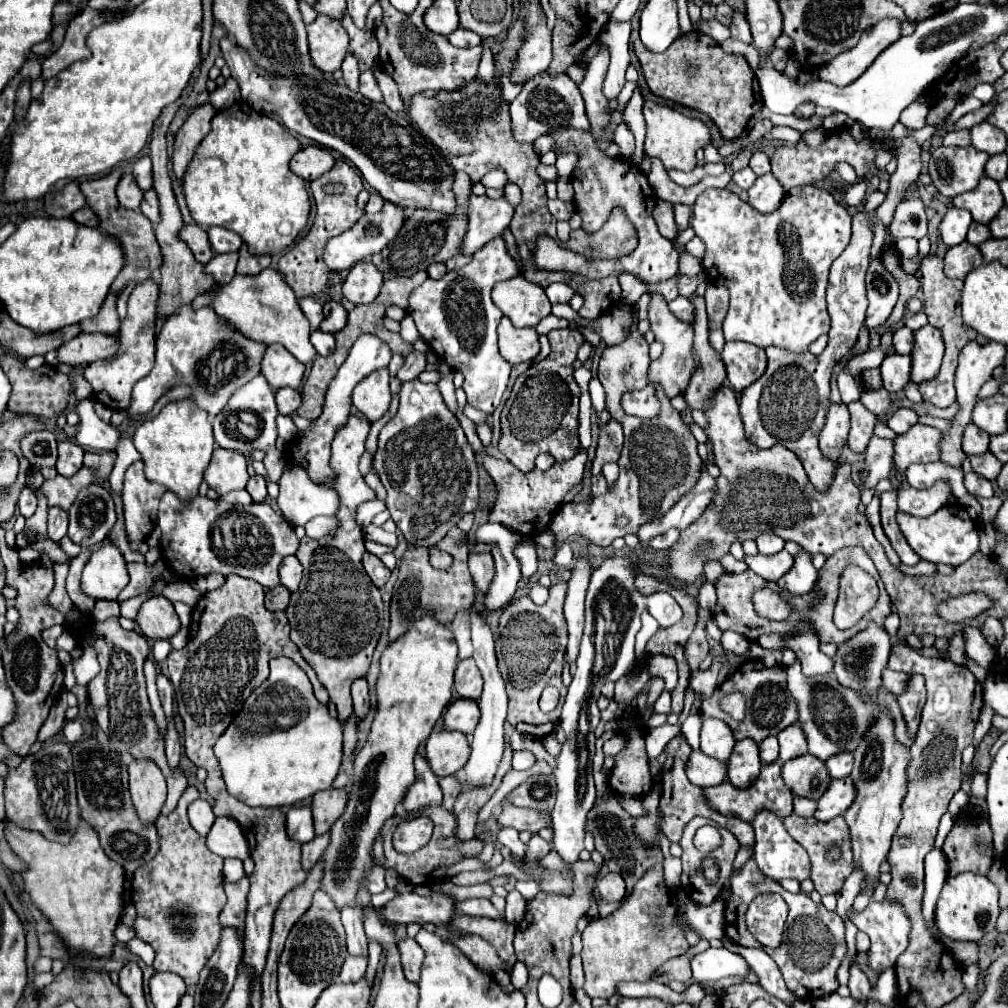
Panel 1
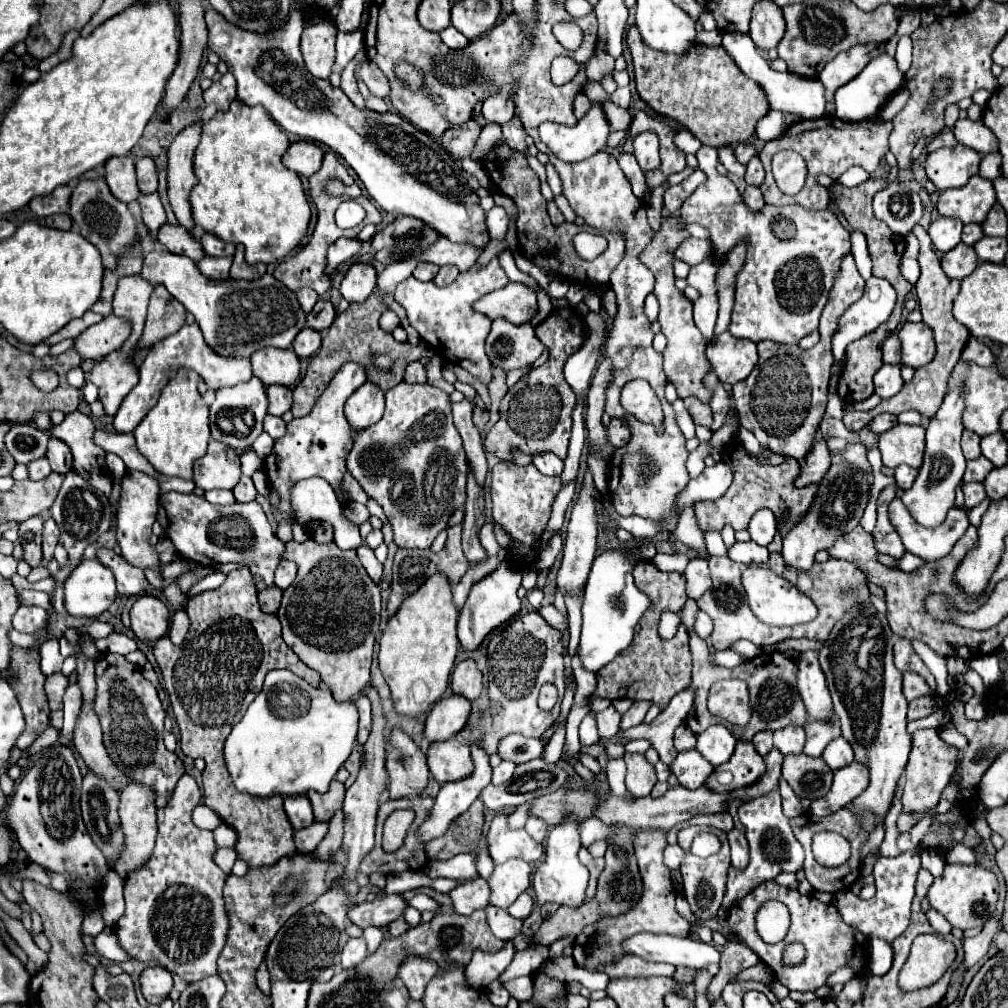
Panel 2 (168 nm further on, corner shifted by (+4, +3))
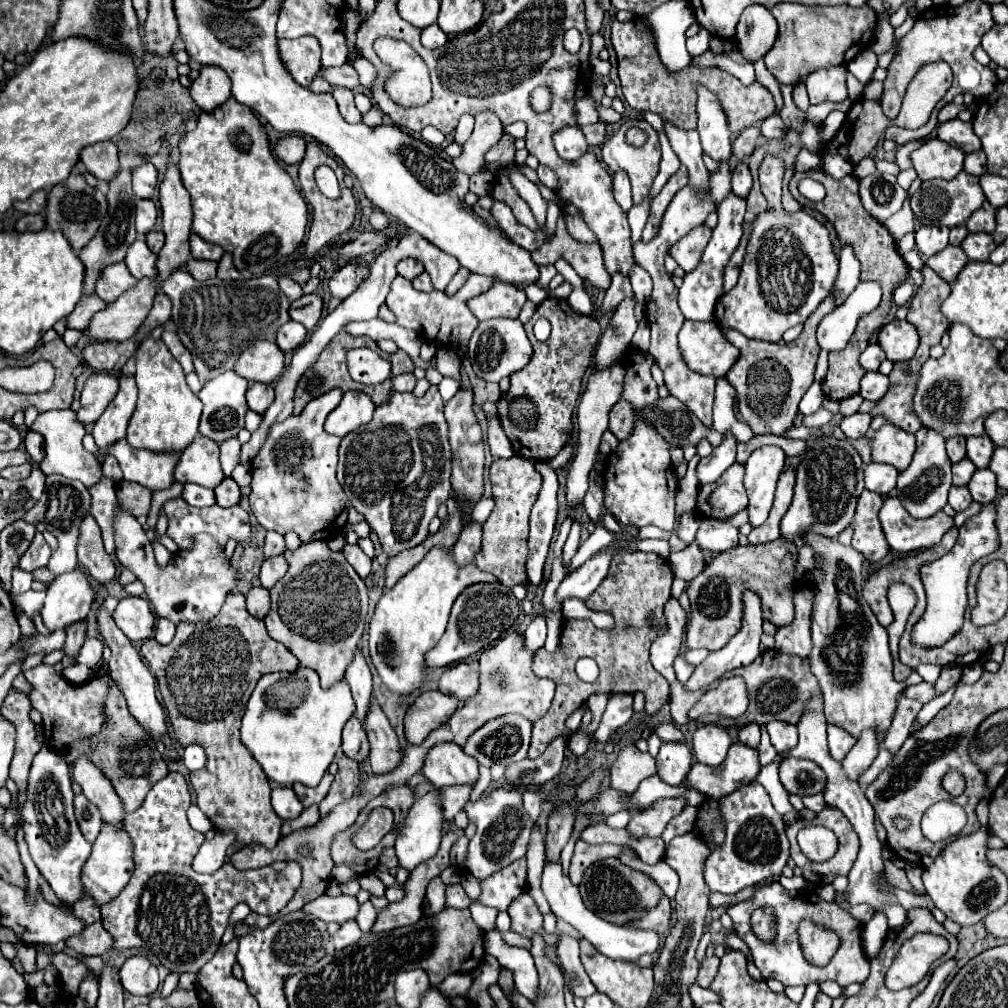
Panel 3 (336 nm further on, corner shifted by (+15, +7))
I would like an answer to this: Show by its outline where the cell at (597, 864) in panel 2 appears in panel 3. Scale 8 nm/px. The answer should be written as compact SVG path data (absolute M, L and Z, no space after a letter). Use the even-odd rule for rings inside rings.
M578 839L575 844L574 855L570 861L570 879L575 885L582 881L582 875L586 867L592 865L592 861L600 861L606 857L618 857L622 851L620 845L590 845L582 839Z

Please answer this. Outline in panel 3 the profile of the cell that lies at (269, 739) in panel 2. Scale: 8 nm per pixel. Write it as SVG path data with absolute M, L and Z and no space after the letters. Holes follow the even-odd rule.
M298 667L294 673L266 673L252 697L246 703L246 711L240 727L240 741L252 753L252 757L262 765L266 777L278 785L292 787L294 783L302 783L306 787L316 787L332 763L336 751L342 741L342 727L354 713L354 699L348 691L348 683L338 683L336 687L322 689L316 671L308 667Z

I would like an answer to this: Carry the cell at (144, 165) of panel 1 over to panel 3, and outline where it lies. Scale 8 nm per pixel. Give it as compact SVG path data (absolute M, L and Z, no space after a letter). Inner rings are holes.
M142 163L132 169L132 189L136 197L140 199L152 197L156 189L156 181L158 181L158 173L152 163Z

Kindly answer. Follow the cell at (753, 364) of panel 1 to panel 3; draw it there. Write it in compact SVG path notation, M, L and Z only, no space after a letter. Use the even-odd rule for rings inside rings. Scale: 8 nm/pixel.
M686 321L678 333L678 343L686 365L702 375L724 377L740 357L716 321Z

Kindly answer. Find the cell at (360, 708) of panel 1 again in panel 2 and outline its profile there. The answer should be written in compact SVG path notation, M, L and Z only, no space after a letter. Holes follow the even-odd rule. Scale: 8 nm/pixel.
M361 697L355 701L357 709L359 709L359 733L357 733L357 743L365 743L371 731L371 703L367 697Z

